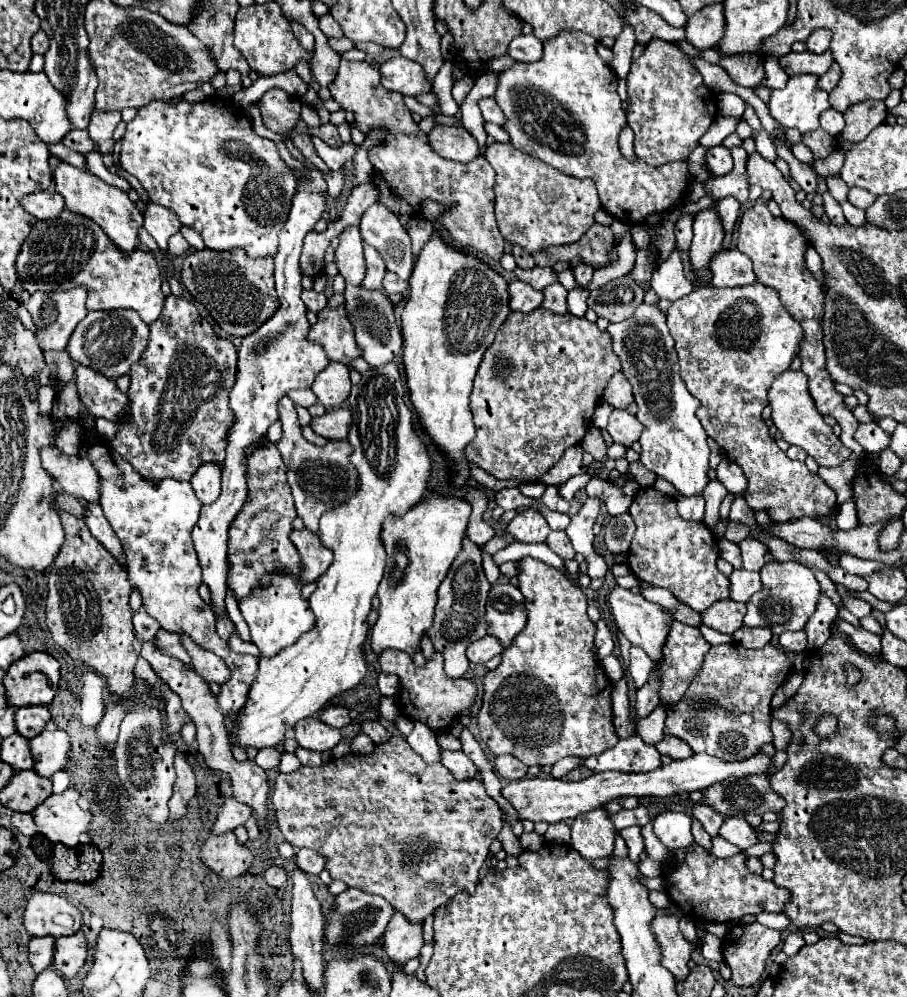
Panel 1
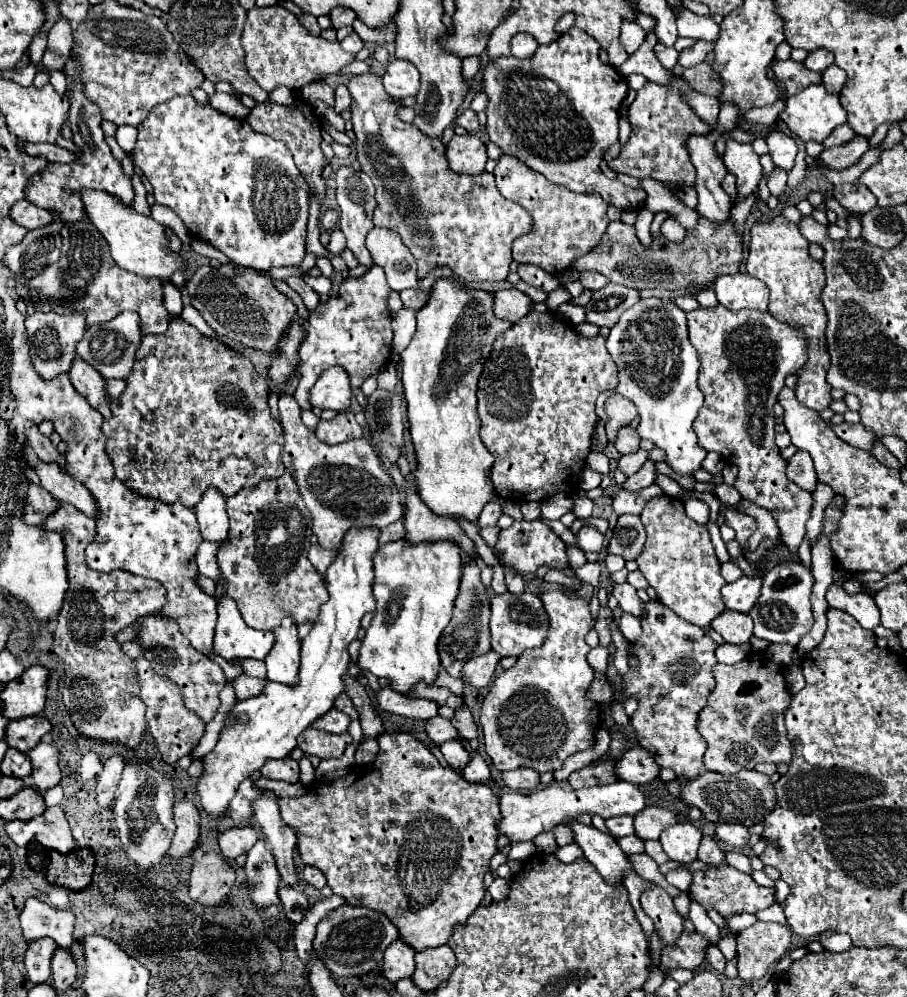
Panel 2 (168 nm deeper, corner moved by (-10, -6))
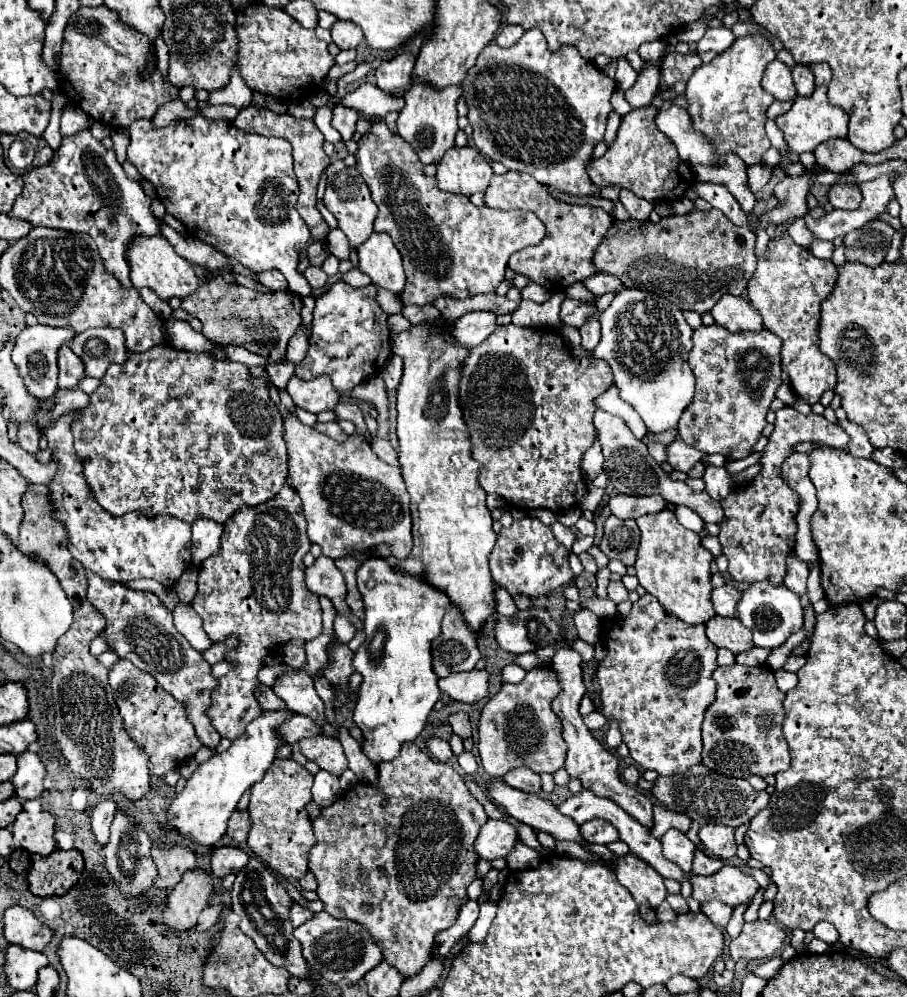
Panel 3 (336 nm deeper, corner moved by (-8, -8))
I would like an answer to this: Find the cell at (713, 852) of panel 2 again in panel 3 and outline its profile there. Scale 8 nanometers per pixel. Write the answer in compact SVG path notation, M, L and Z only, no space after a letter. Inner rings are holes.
M696 850L694 864L692 864L692 872L694 872L694 874L704 874L704 876L708 876L708 874L718 872L722 866L724 866L724 860L714 858L714 856L706 856L702 850Z

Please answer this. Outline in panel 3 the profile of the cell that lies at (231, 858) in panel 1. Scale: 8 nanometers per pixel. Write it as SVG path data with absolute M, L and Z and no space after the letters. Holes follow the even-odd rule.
M194 868L182 876L182 880L168 894L168 910L164 912L170 928L192 928L198 922L200 912L208 906L208 898L214 892L212 874Z

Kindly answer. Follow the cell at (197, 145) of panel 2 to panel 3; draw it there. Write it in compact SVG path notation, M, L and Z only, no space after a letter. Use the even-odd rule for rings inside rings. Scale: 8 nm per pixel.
M200 112L186 120L174 120L164 128L156 128L152 120L142 118L128 128L128 134L128 162L138 168L144 180L154 184L166 212L184 224L188 236L208 242L256 274L266 270L282 272L290 284L290 292L302 298L312 294L312 286L298 272L300 252L310 242L310 230L296 210L298 182L292 170L292 146L288 140L250 134L236 128L230 120L208 120Z

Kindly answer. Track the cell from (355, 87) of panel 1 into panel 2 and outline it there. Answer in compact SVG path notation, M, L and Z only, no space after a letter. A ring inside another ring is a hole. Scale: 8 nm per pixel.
M362 74L348 80L348 90L352 94L352 122L356 134L356 156L362 166L362 172L368 174L376 186L376 212L374 226L384 226L394 230L406 248L412 252L418 264L418 280L424 280L434 268L448 266L462 282L504 282L510 268L510 250L512 242L532 230L532 218L522 210L520 204L506 200L494 184L494 176L488 172L468 176L454 174L448 168L444 154L444 144L438 138L428 138L416 130L414 124L400 122L396 118L396 104L382 86L382 76Z

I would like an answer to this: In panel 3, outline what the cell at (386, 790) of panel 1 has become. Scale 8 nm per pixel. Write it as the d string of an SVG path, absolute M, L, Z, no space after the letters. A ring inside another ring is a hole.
M406 742L406 744L402 744L402 750L394 760L378 764L378 784L376 786L366 784L364 780L356 782L332 806L322 808L320 816L312 820L318 842L312 846L312 850L308 854L308 866L310 866L310 872L318 880L316 894L324 902L324 910L330 912L334 918L348 918L348 920L356 920L356 922L364 924L370 930L376 944L382 948L386 962L392 964L394 968L398 968L406 978L414 976L430 960L432 950L434 950L434 936L442 930L448 930L452 924L456 924L462 906L468 902L466 888L470 886L470 882L474 882L476 864L480 860L478 854L474 852L474 840L476 840L480 828L486 824L486 820L488 820L488 816L486 816L482 804L466 790L462 776L452 766L434 760L430 754L422 752L414 742Z

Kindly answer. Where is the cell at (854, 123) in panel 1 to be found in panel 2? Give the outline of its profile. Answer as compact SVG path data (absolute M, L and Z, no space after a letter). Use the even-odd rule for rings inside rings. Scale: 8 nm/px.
M856 136L854 140L850 140L846 146L838 146L838 148L826 148L818 160L826 170L844 170L854 166L860 156L868 150L868 140L862 136Z

